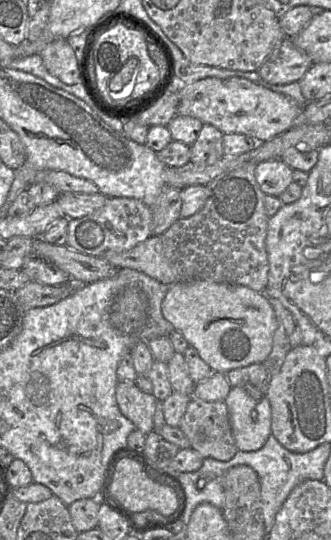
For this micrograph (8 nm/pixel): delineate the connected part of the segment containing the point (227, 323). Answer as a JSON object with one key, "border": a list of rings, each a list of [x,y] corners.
{"border":[[[207,280],[178,281],[169,286],[161,303],[161,311],[174,329],[198,351],[205,363],[213,371],[222,373],[254,363],[263,363],[271,352],[273,335],[278,327],[275,312],[265,293],[239,284]]]}

